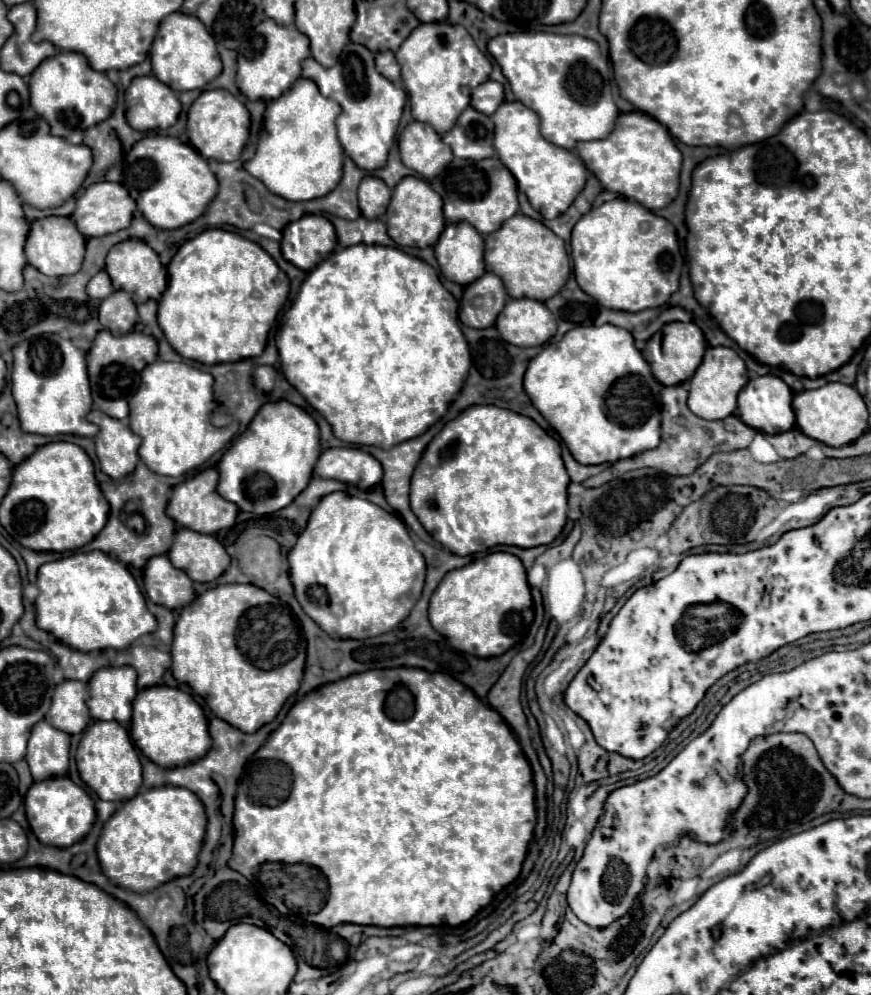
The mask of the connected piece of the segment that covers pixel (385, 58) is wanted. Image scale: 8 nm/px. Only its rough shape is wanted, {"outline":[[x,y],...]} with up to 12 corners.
{"outline":[[377,52],[379,74],[393,84],[401,82],[401,70],[393,52]]}

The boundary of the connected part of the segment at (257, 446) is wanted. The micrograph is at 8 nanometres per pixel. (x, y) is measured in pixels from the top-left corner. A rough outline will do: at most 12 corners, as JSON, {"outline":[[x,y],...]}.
{"outline":[[263,404],[219,462],[243,512],[289,506],[321,454],[299,406]]}

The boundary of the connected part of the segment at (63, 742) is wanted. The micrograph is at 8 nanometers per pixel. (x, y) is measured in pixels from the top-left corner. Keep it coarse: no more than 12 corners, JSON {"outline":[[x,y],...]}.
{"outline":[[35,724],[27,746],[33,780],[65,776],[69,734]]}

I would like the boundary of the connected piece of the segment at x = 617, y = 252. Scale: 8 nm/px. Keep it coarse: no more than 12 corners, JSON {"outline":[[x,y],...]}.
{"outline":[[629,198],[583,214],[577,284],[641,312],[679,286],[675,226]]}

